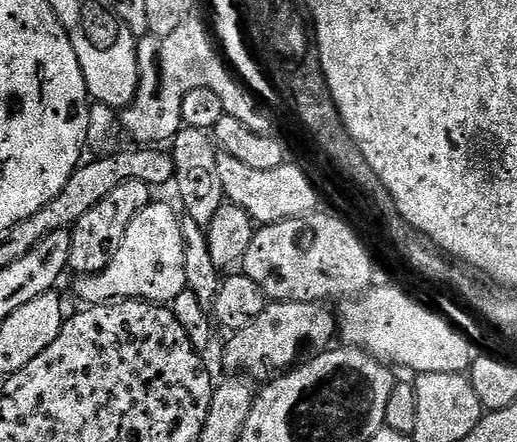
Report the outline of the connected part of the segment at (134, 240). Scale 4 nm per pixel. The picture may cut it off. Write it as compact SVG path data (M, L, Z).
M150 201L149 205L138 210L137 215L127 224L127 236L123 236L123 244L119 244L119 252L98 274L87 274L76 279L77 294L82 303L100 306L103 302L112 302L119 298L142 298L144 302L171 304L179 292L187 289L183 272L183 232L181 231L182 215L176 214L165 202Z

